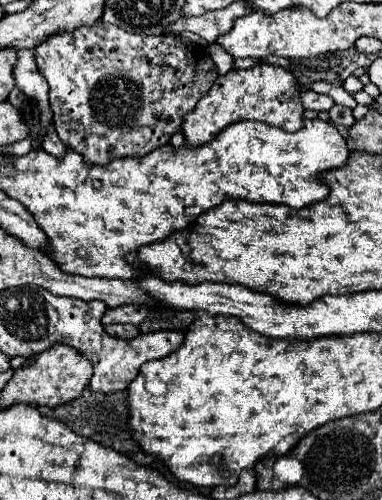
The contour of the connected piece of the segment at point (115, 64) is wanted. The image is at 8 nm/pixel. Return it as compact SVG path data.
M98 22L94 26L82 26L82 28L78 28L78 32L58 32L54 36L50 36L50 40L36 46L34 52L36 52L36 64L50 86L50 108L54 112L54 128L56 128L58 136L62 138L64 144L68 144L68 148L82 154L86 164L94 164L94 166L106 166L106 164L110 164L110 160L116 160L116 158L130 158L130 156L142 158L142 156L150 154L152 150L168 144L172 134L180 132L184 116L196 108L196 102L202 98L202 94L206 94L212 88L212 84L218 78L216 66L214 66L208 50L198 48L196 44L192 44L190 40L186 40L182 36L174 36L174 34L138 36L138 34L130 34L122 28L114 28L112 24L104 24L104 22Z

